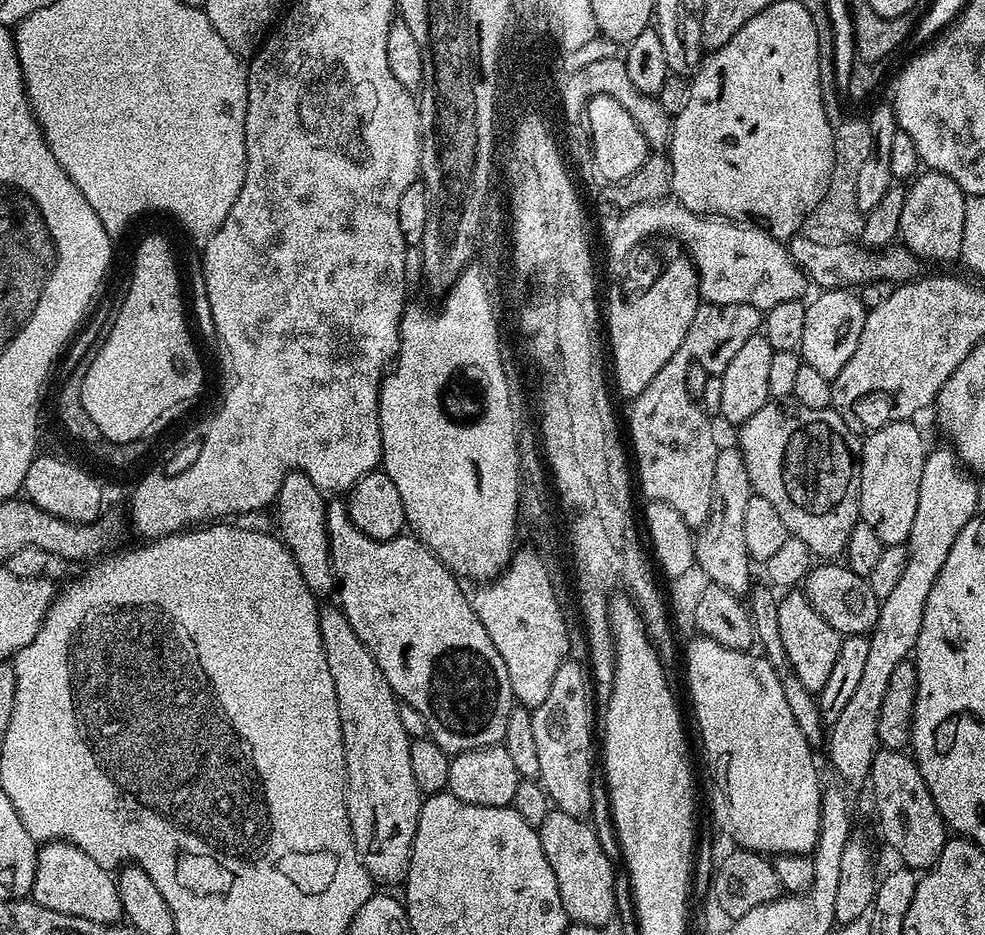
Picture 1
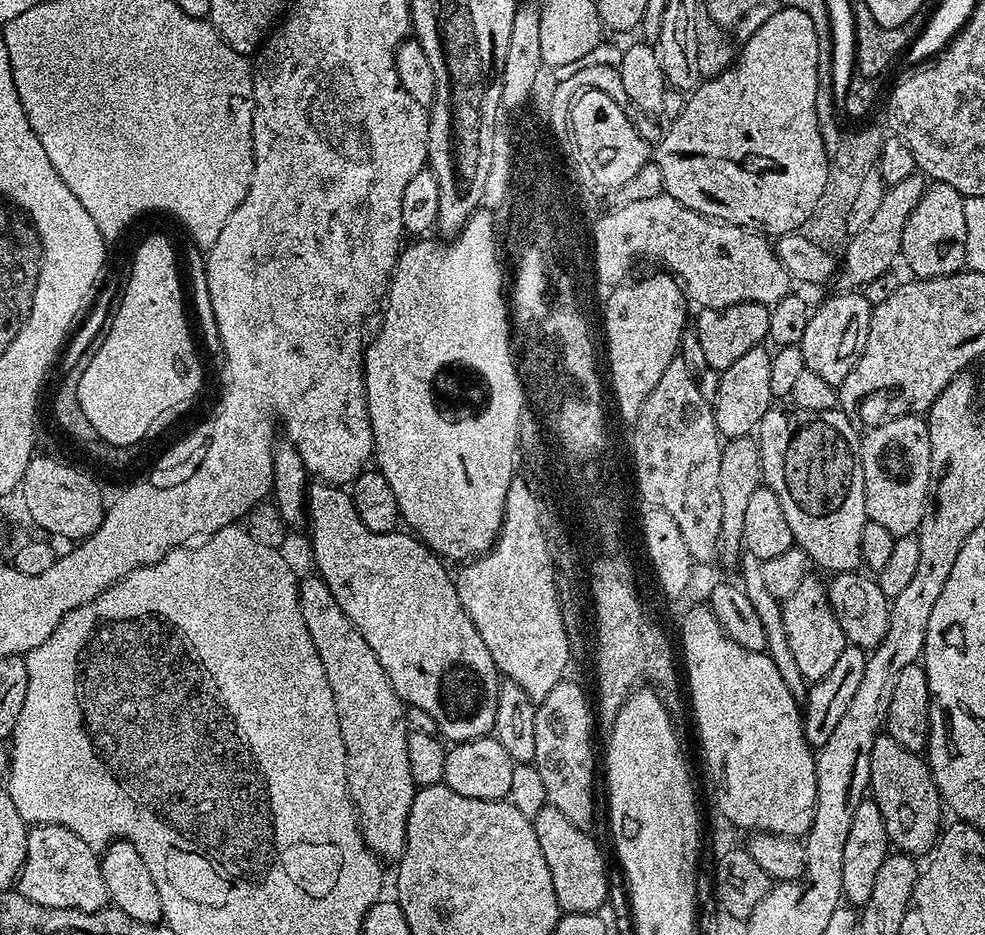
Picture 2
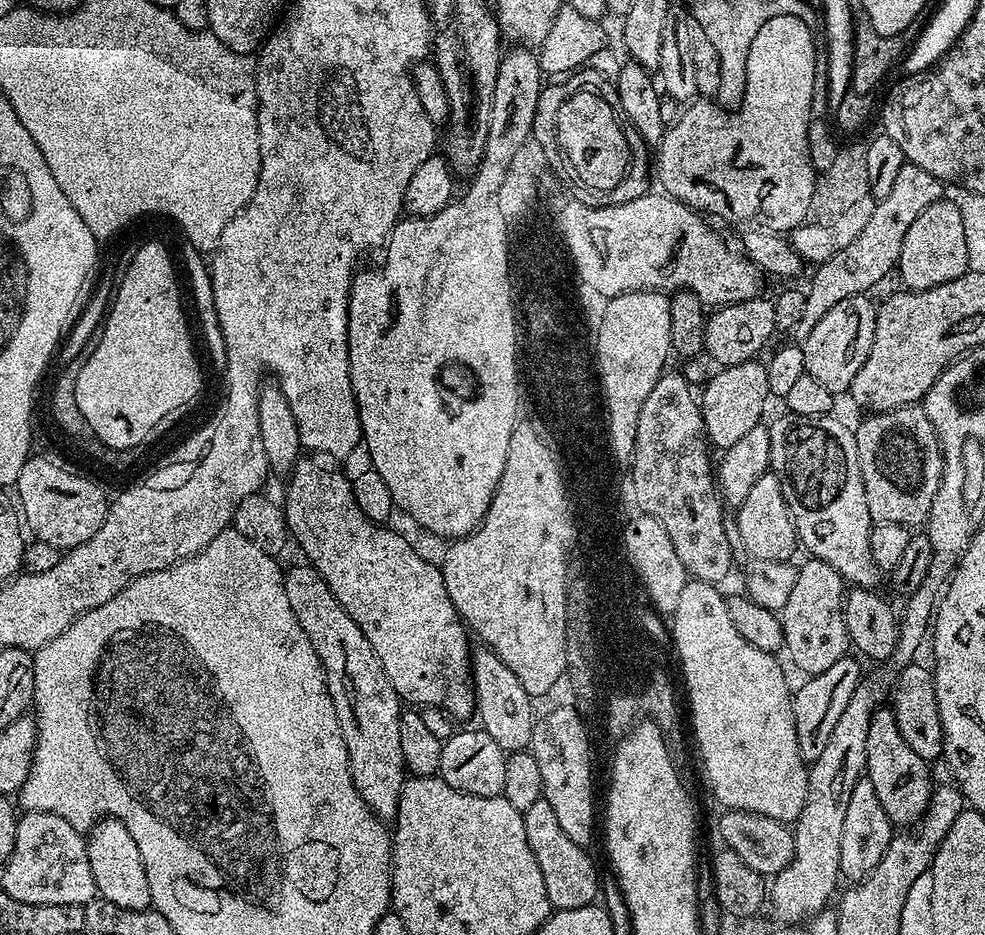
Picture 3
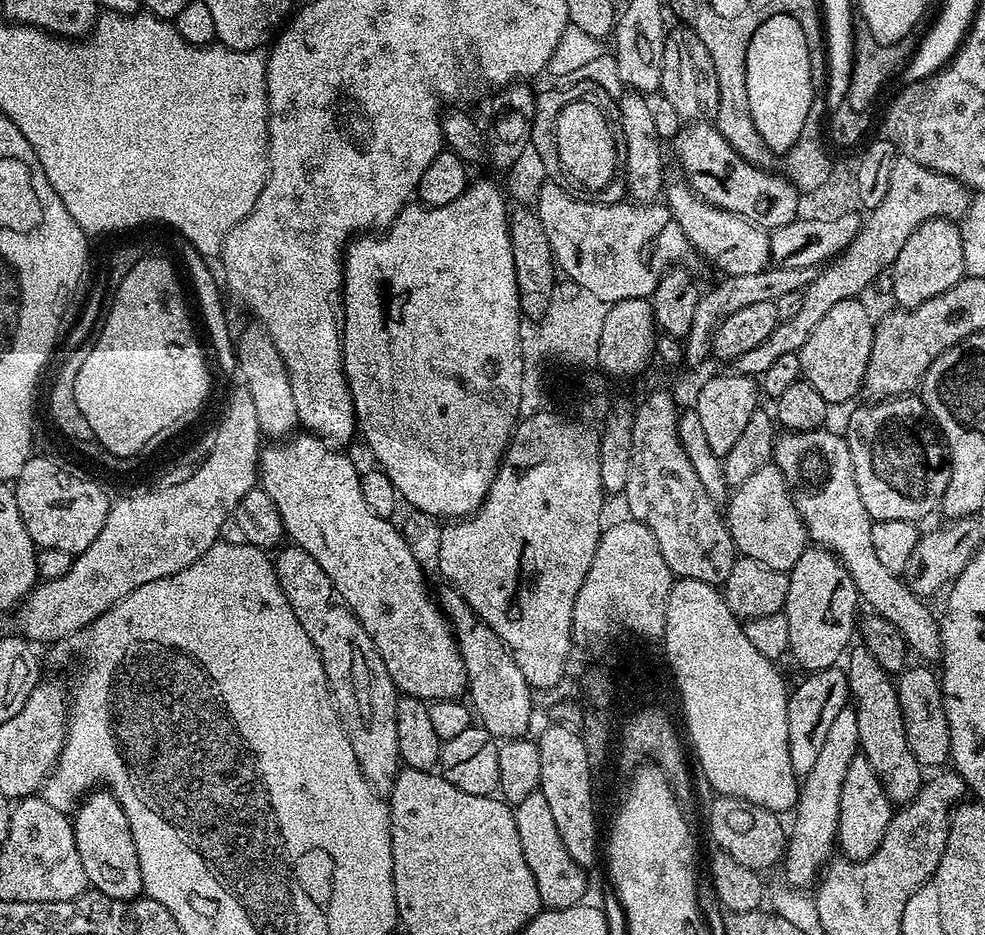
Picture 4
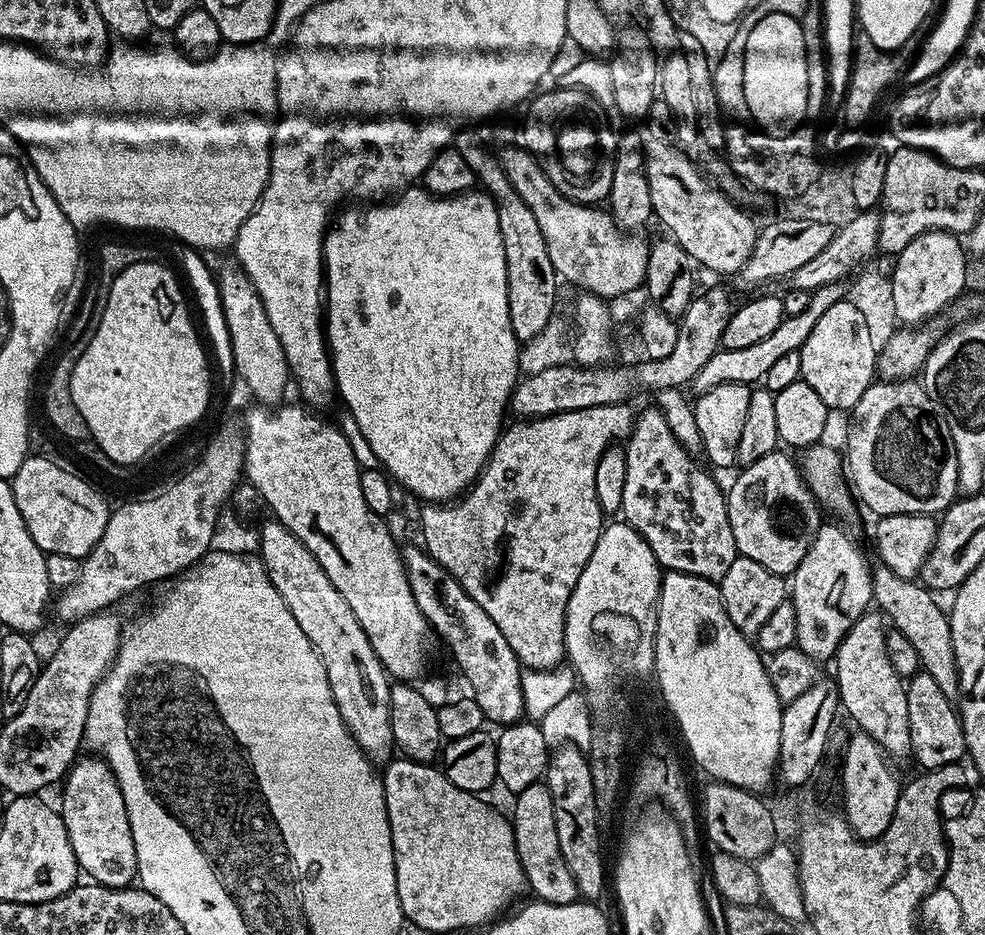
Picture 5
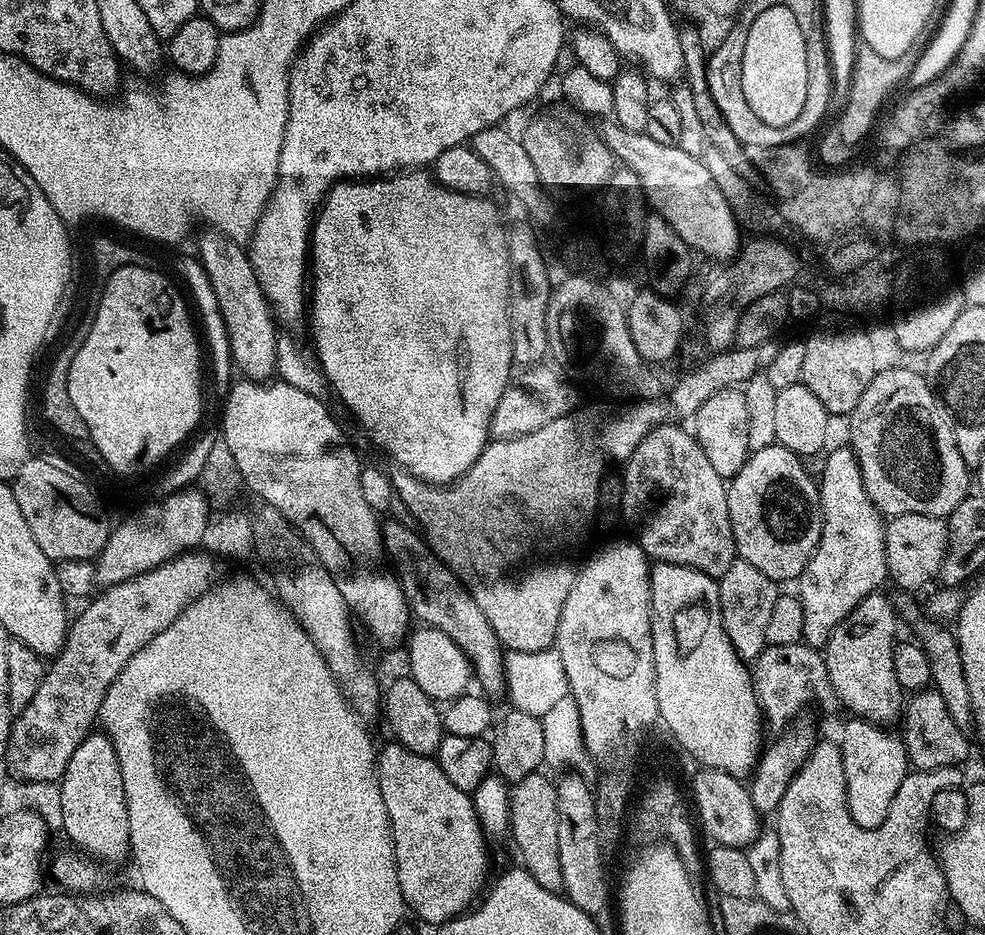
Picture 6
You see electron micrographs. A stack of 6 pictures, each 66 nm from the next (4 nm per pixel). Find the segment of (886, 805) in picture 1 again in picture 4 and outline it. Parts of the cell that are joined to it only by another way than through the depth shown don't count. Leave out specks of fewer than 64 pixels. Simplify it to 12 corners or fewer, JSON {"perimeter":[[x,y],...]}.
{"perimeter":[[867,648],[847,653],[860,752],[903,806],[926,776],[893,677]]}

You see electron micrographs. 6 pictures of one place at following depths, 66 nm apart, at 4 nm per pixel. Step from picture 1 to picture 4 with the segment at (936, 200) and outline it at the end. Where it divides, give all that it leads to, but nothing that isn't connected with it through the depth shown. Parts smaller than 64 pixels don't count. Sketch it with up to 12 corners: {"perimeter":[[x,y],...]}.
{"perimeter":[[922,222],[892,264],[890,296],[922,306],[966,275],[960,224]]}

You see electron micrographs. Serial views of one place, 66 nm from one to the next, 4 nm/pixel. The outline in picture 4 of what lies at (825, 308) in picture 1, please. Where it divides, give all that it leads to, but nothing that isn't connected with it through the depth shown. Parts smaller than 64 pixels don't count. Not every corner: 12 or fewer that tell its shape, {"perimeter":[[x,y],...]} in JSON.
{"perimeter":[[838,302],[798,353],[829,406],[861,395],[874,316]]}

